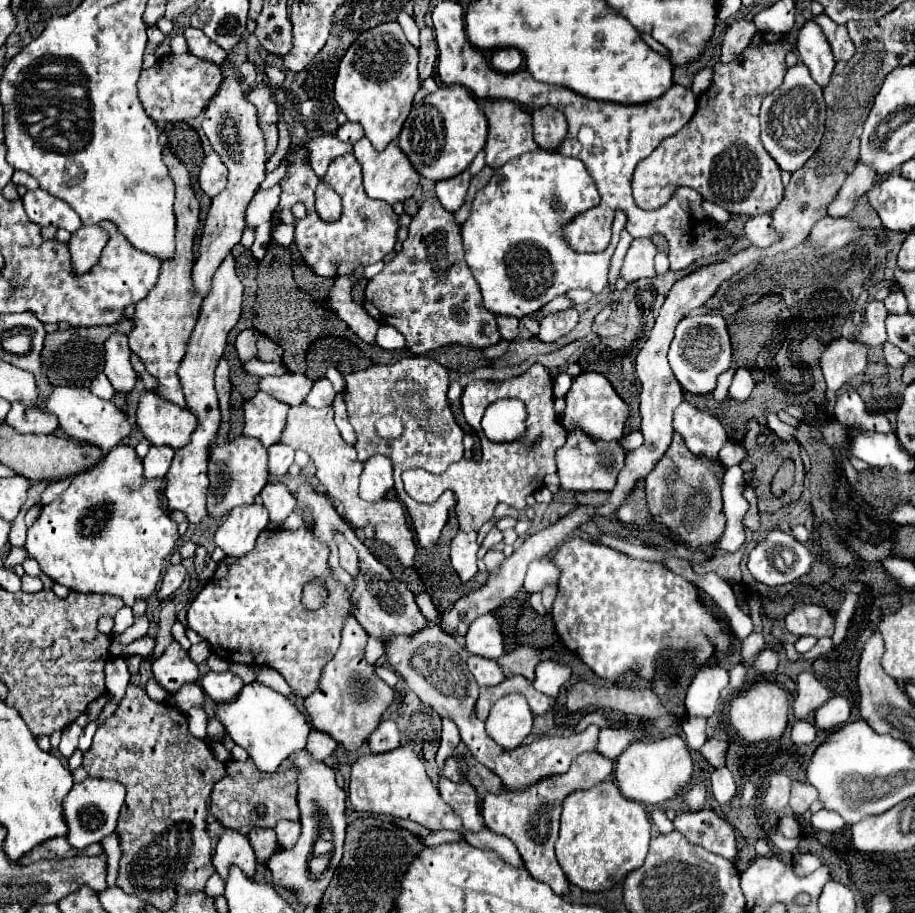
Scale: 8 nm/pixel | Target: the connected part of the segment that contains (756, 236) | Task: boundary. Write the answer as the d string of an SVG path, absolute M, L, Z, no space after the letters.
M753 216L745 222L743 226L743 236L753 244L753 246L769 246L777 240L777 234L771 226L771 216Z

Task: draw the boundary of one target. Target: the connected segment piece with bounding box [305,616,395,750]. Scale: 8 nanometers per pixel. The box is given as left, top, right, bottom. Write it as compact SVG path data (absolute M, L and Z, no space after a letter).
M353 616L345 618L341 644L333 660L323 668L319 688L305 698L305 708L317 730L329 734L347 750L355 750L369 738L369 734L381 722L381 714L393 702L393 690L373 674L373 666L365 662L367 632Z

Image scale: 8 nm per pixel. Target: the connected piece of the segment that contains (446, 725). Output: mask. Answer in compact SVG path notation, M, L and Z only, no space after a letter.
M443 718L443 732L441 732L441 746L437 750L437 764L439 768L443 768L443 762L445 758L455 750L455 746L461 742L459 738L459 730L455 726L453 720L449 718Z

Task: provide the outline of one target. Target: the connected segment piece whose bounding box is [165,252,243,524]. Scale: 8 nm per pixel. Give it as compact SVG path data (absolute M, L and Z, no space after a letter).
M229 252L213 276L209 298L205 298L201 304L199 320L189 338L189 350L179 366L179 378L183 384L187 410L191 410L195 414L197 428L193 430L189 444L175 450L173 464L167 472L167 492L165 494L169 500L169 508L183 510L187 514L189 522L193 522L193 524L199 524L201 520L207 518L207 490L209 490L207 472L209 472L211 446L217 438L219 418L221 418L217 394L215 394L215 386L213 386L213 372L217 366L217 358L223 356L223 350L227 344L227 334L239 320L241 302L243 302L243 284L237 278L235 258Z

